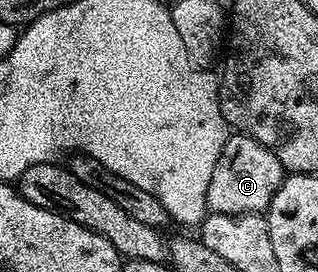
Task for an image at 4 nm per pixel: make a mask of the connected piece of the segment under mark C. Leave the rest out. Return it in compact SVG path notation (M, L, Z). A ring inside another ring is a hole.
M233 132L222 147L222 155L214 167L214 175L210 175L206 203L214 213L263 214L274 199L278 187L284 182L285 176L286 170L274 155L274 151L258 143L258 139L247 137L245 133Z

